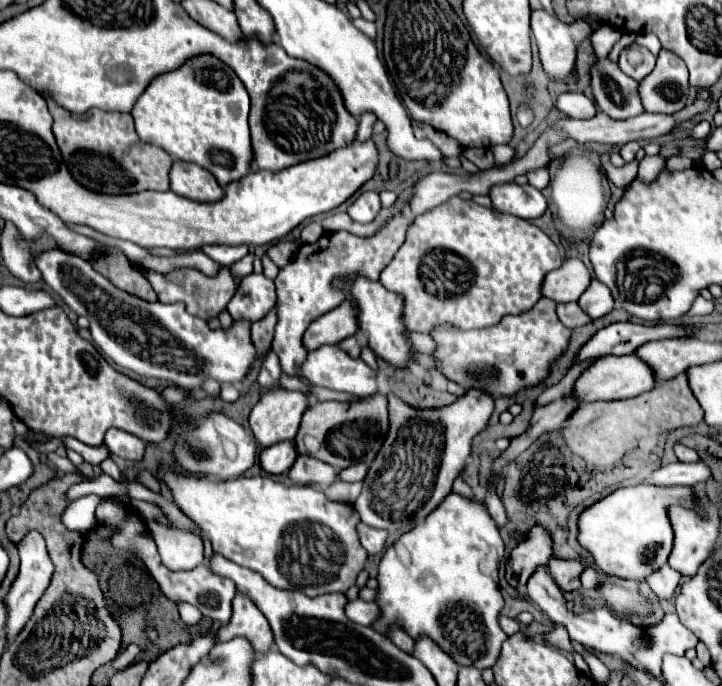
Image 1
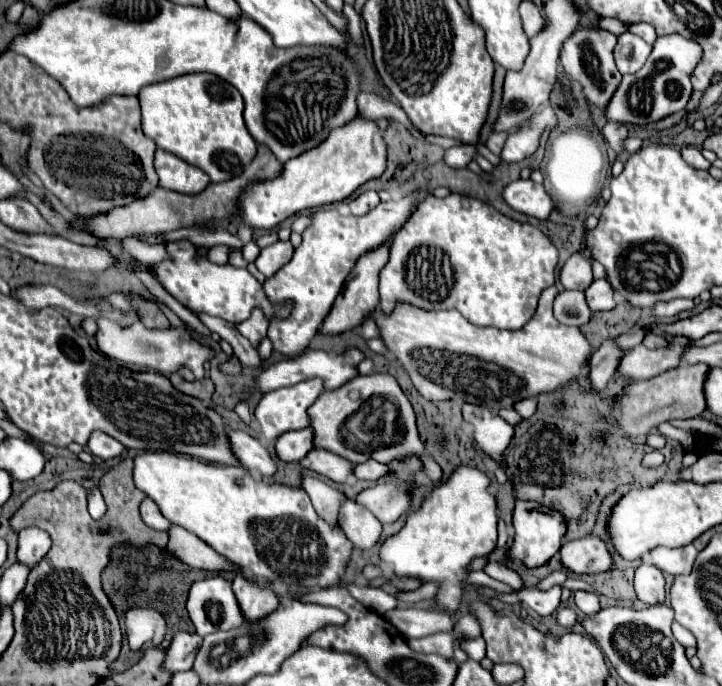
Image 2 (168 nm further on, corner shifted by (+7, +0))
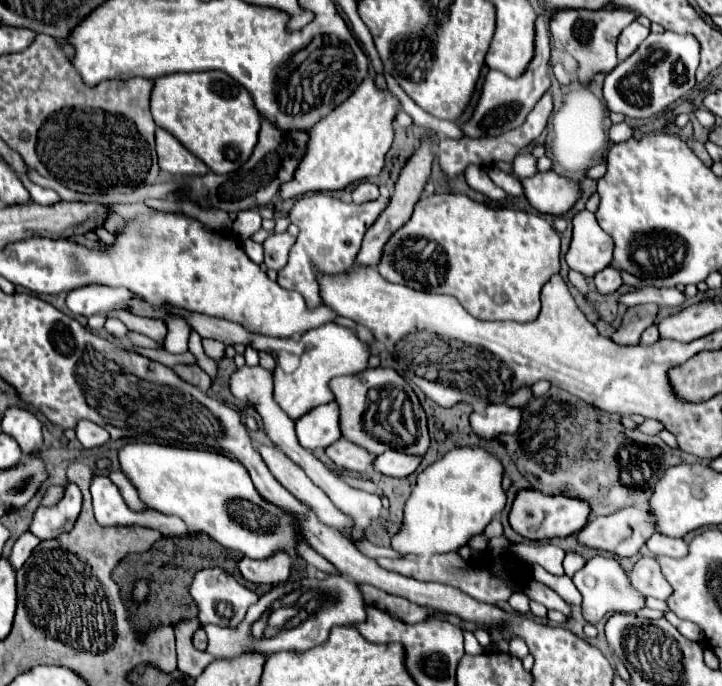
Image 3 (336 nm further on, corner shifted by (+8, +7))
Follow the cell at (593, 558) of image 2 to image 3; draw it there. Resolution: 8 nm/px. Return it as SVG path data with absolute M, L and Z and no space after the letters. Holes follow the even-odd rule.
M631 506L611 516L599 516L589 520L585 528L577 532L577 542L587 548L595 548L595 550L603 550L603 552L627 558L627 556L635 556L651 534L653 534L653 516L647 510L637 510Z

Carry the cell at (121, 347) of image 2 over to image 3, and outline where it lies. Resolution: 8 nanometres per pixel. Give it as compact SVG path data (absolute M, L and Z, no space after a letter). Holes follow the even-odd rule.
M109 318L105 322L105 330L109 334L113 334L115 338L119 338L119 340L127 340L127 334L129 334L129 328L121 320L113 320L113 318Z

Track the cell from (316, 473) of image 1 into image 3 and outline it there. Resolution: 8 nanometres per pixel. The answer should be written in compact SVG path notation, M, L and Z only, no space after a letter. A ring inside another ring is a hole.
M339 438L335 444L327 446L325 454L337 464L337 468L347 470L347 472L357 472L357 474L369 472L375 460L375 456L371 456L367 450L351 444L345 438Z

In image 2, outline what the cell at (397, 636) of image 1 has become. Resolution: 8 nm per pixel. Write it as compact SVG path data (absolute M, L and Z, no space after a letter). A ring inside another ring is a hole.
M346 583L344 587L350 591L350 595L356 601L360 601L364 607L368 607L380 615L384 615L386 611L396 607L396 597L386 593L384 589L368 587L368 585L356 585L356 583Z

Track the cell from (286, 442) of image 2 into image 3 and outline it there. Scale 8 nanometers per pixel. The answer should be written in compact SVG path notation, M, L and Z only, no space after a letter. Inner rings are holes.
M321 404L307 412L307 416L295 422L297 440L303 448L327 448L335 440L341 438L339 434L339 410L337 404Z

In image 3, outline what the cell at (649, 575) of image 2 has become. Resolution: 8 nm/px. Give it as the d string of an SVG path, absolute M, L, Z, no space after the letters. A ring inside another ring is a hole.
M643 556L633 566L629 578L631 578L631 584L635 584L637 592L641 592L643 596L653 596L653 598L659 598L659 600L667 600L673 592L669 582L663 578L657 560L651 558L651 556Z

